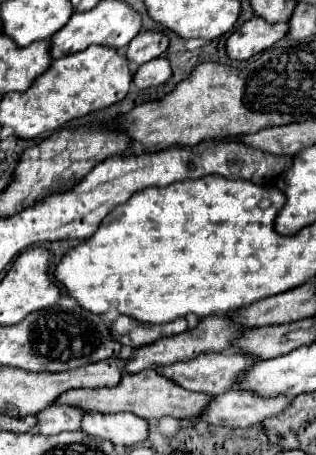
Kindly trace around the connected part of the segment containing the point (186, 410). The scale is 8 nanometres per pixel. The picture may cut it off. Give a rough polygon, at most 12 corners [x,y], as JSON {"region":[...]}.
{"region":[[153,369],[115,387],[65,391],[55,405],[143,419],[197,417],[211,397]]}

